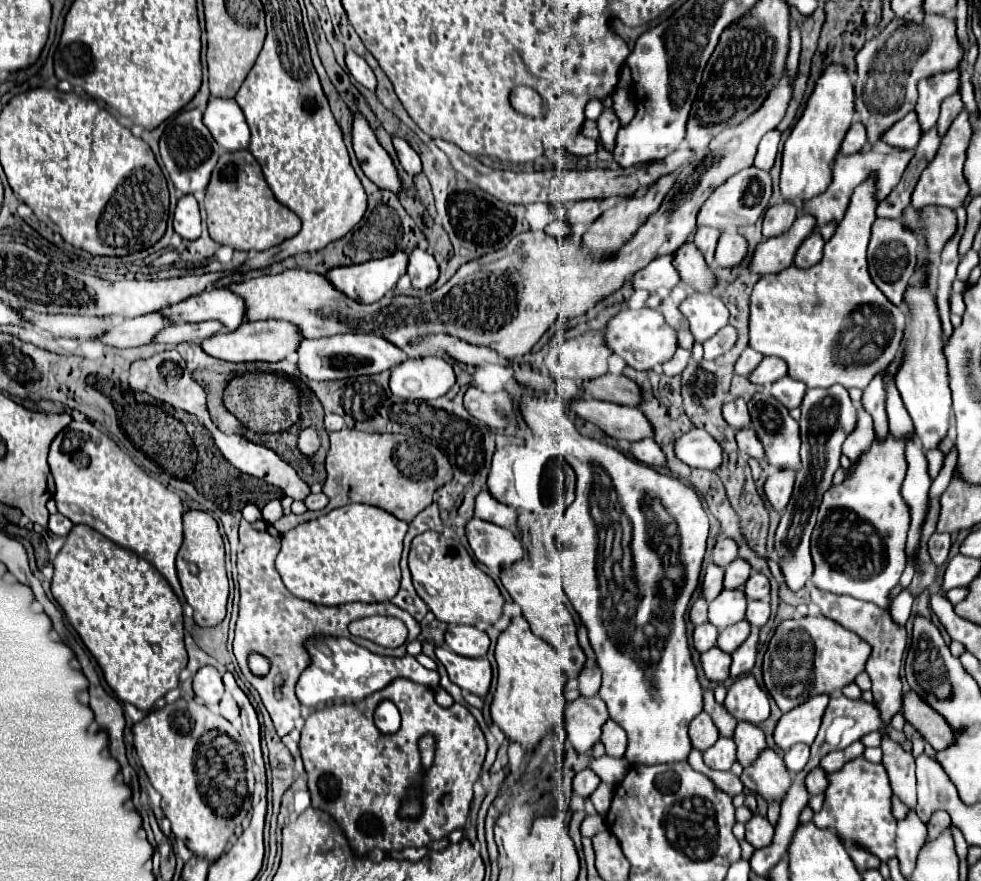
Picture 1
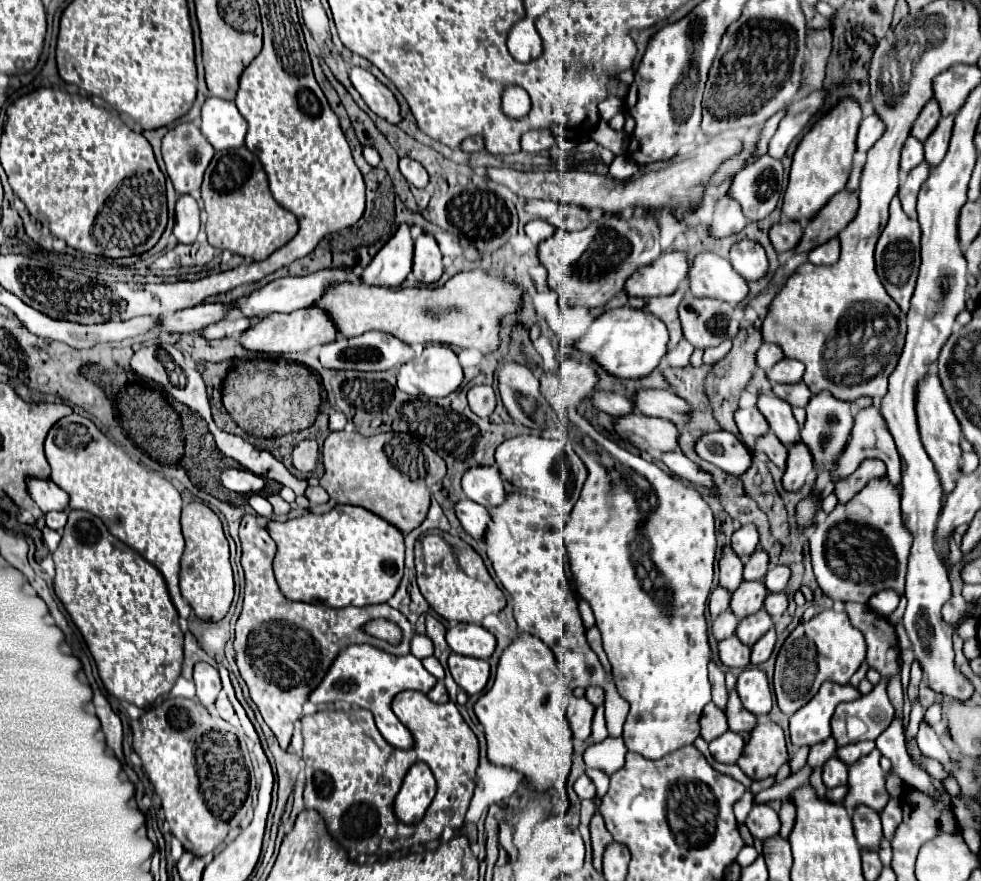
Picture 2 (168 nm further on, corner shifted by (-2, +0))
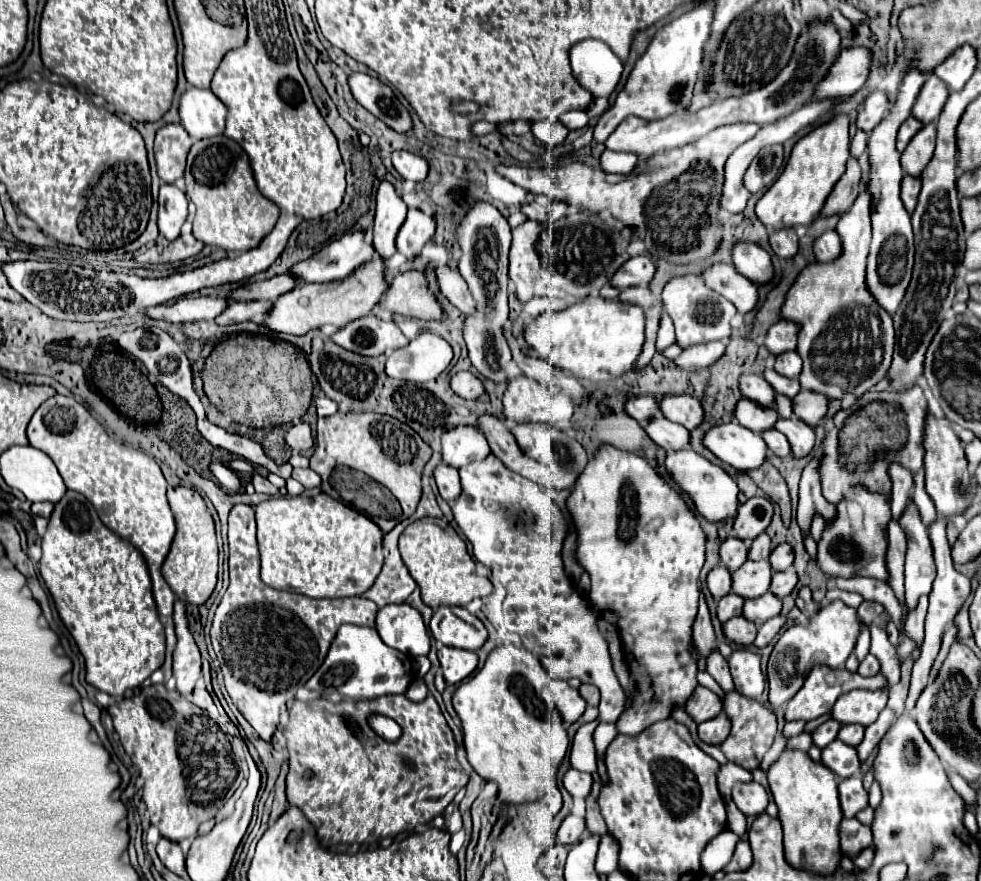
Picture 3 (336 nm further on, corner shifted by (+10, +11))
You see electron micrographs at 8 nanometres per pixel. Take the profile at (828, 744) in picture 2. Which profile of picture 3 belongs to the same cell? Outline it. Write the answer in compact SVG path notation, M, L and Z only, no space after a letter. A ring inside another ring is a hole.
M830 718L828 722L824 722L822 726L818 726L818 728L812 732L814 744L820 746L820 748L826 748L832 740L836 740L838 730L840 730L840 722L836 722L836 720Z

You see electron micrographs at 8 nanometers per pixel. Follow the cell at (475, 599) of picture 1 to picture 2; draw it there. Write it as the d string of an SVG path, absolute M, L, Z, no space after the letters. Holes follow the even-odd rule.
M426 533L416 541L416 577L418 587L430 607L446 621L482 623L490 613L500 613L506 607L506 597L490 577L480 555L464 541L458 541L458 549L446 543L436 533Z

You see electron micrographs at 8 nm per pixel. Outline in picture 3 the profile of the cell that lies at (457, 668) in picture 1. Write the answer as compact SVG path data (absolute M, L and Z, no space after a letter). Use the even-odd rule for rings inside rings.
M438 646L438 660L442 664L442 674L446 684L456 684L468 678L476 666L478 666L478 656L468 650L458 650L450 646Z

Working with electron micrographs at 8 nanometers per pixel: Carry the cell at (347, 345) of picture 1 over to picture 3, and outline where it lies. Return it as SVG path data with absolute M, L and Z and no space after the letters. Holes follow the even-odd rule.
M372 314L348 322L332 334L332 340L362 356L380 356L386 350L396 350L408 344L408 338L400 332L394 320L378 320Z

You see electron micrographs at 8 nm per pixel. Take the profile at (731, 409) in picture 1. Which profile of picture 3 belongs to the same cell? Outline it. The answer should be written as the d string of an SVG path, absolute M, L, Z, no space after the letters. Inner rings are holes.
M742 398L736 406L736 418L748 430L754 430L756 434L762 434L762 432L774 428L774 424L778 420L778 412L774 408L760 406L754 400Z

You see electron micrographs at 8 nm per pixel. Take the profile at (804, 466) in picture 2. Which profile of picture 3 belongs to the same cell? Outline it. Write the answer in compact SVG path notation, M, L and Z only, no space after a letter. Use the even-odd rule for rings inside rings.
M780 418L776 422L776 430L786 434L788 442L792 444L792 454L796 458L810 454L810 450L814 446L814 428L812 426L808 426L802 420L796 420L796 418Z

